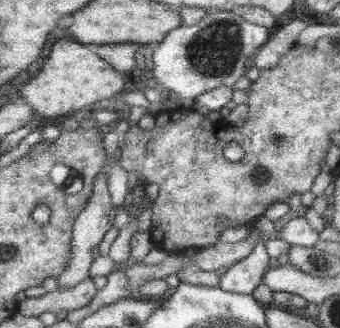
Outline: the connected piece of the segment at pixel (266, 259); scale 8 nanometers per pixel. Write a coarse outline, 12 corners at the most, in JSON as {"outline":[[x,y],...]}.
{"outline":[[266,243],[220,272],[217,287],[252,295],[272,262]]}

